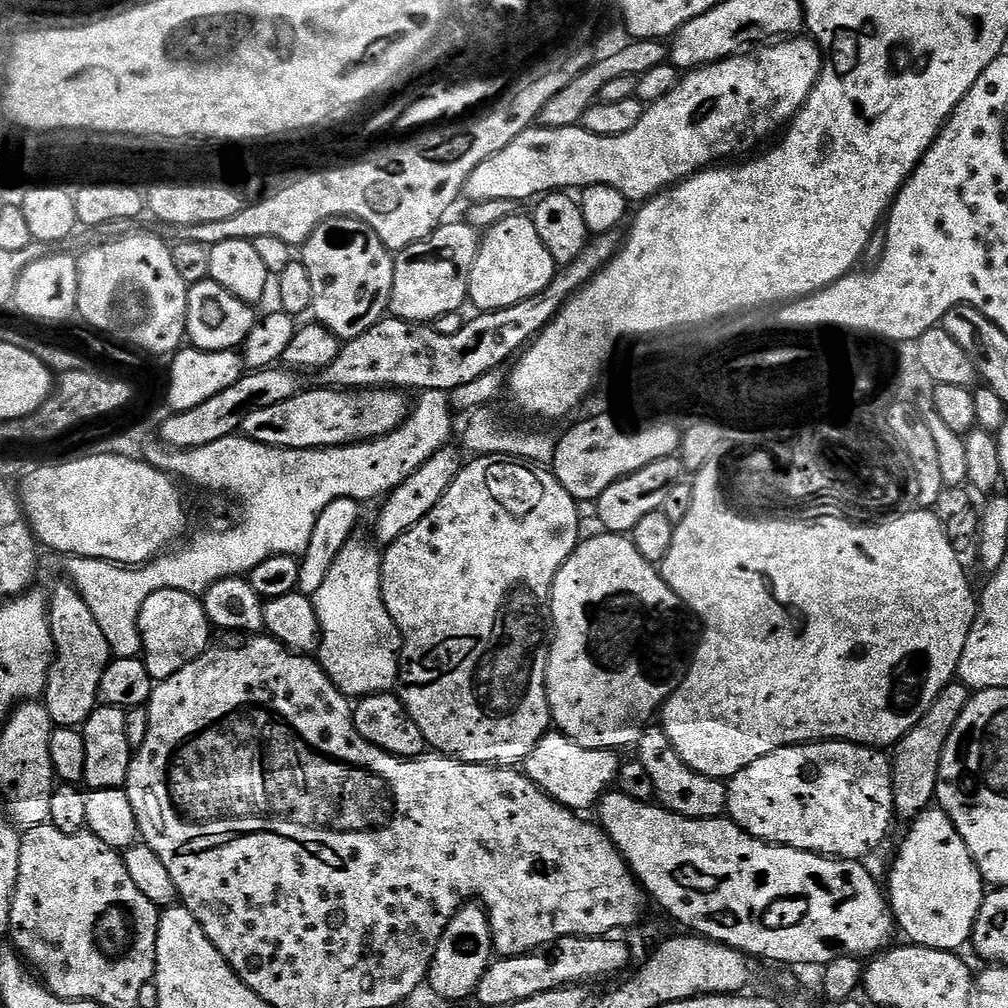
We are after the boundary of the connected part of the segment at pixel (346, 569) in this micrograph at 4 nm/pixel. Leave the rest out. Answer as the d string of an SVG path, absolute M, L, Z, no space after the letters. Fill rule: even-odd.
M359 538L349 540L344 545L344 549L334 558L326 578L320 580L320 585L310 596L320 623L318 663L324 673L328 675L332 685L349 698L373 696L379 692L392 692L397 687L400 674L398 633L390 618L390 610L386 610L386 602L382 602L382 586L380 585L382 556L371 543L369 544L363 544Z

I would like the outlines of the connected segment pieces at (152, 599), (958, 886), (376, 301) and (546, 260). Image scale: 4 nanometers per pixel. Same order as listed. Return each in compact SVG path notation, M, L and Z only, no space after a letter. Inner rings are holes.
M157 588L149 594L140 615L140 647L146 670L159 682L178 674L210 646L213 629L203 603L181 588ZM209 639L209 640L208 640Z
M939 806L927 808L915 820L907 825L908 833L892 860L892 869L888 872L886 899L892 909L894 924L909 936L913 945L921 948L933 948L943 952L956 952L972 938L972 927L978 918L978 910L986 895L986 885L962 834L954 822Z
M335 216L324 220L302 245L302 252L302 263L306 266L306 274L310 274L310 286L314 286L310 312L316 315L313 316L315 323L330 330L343 342L358 338L358 334L366 334L370 326L385 319L392 302L396 262L393 249L385 246L381 236L369 224L363 224L355 216Z
M531 215L511 216L506 218L506 222L498 222L498 226L483 233L480 249L470 270L468 300L480 312L502 310L506 306L514 306L514 302L542 294L557 271L557 262L550 250L546 250L542 238L538 238Z

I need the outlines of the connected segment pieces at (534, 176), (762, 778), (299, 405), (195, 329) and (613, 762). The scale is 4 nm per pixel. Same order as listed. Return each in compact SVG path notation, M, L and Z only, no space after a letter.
M784 38L685 71L674 90L647 105L638 126L626 134L599 136L582 126L528 128L468 175L463 195L473 204L490 198L532 202L557 190L601 184L614 186L629 202L647 202L673 184L719 165L723 156L743 157L800 113L822 67L821 49L811 39L800 39L804 38Z
M826 740L810 744L792 744L789 748L774 750L774 754L766 754L758 758L758 762L750 762L750 766L742 769L737 776L727 781L728 806L726 809L730 819L756 840L765 840L767 844L779 844L785 848L797 848L803 852L816 852L820 856L831 856L837 860L860 860L867 852L872 852L884 840L888 827L894 821L892 810L892 761L887 751L870 748L862 744L849 744L846 740Z
M309 387L286 402L254 410L245 416L240 432L254 442L275 448L343 448L346 444L362 444L390 434L404 423L410 411L410 400L403 391L391 388L341 390Z
M211 278L190 284L186 298L187 343L203 352L231 352L246 342L258 319L257 309L242 298L230 294L226 286Z
M550 730L523 760L522 771L563 808L571 808L577 814L584 814L587 813L587 808L595 809L604 793L615 785L622 763L621 757L616 756L619 755L607 748L578 746L578 742L574 742L563 732Z

